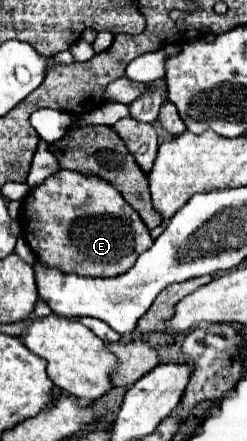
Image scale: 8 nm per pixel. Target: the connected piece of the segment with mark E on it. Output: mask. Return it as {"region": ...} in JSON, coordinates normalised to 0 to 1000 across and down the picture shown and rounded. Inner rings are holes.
{"region":[[[239,385],[93,449],[85,512],[166,594],[320,626],[482,626],[619,558],[603,517],[433,408],[287,385]]]}

